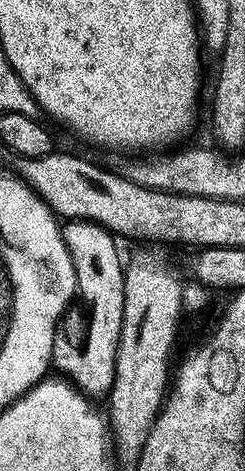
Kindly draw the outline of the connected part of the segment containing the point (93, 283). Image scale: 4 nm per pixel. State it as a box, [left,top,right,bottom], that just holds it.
[51,220,125,396]

